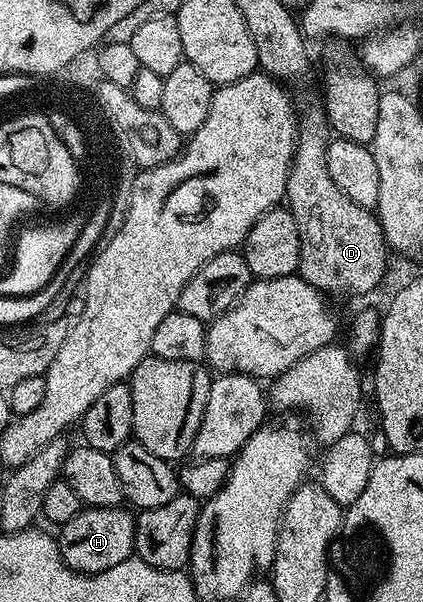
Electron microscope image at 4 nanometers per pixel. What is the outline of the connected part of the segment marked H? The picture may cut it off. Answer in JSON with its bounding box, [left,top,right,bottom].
[57,507,135,572]

